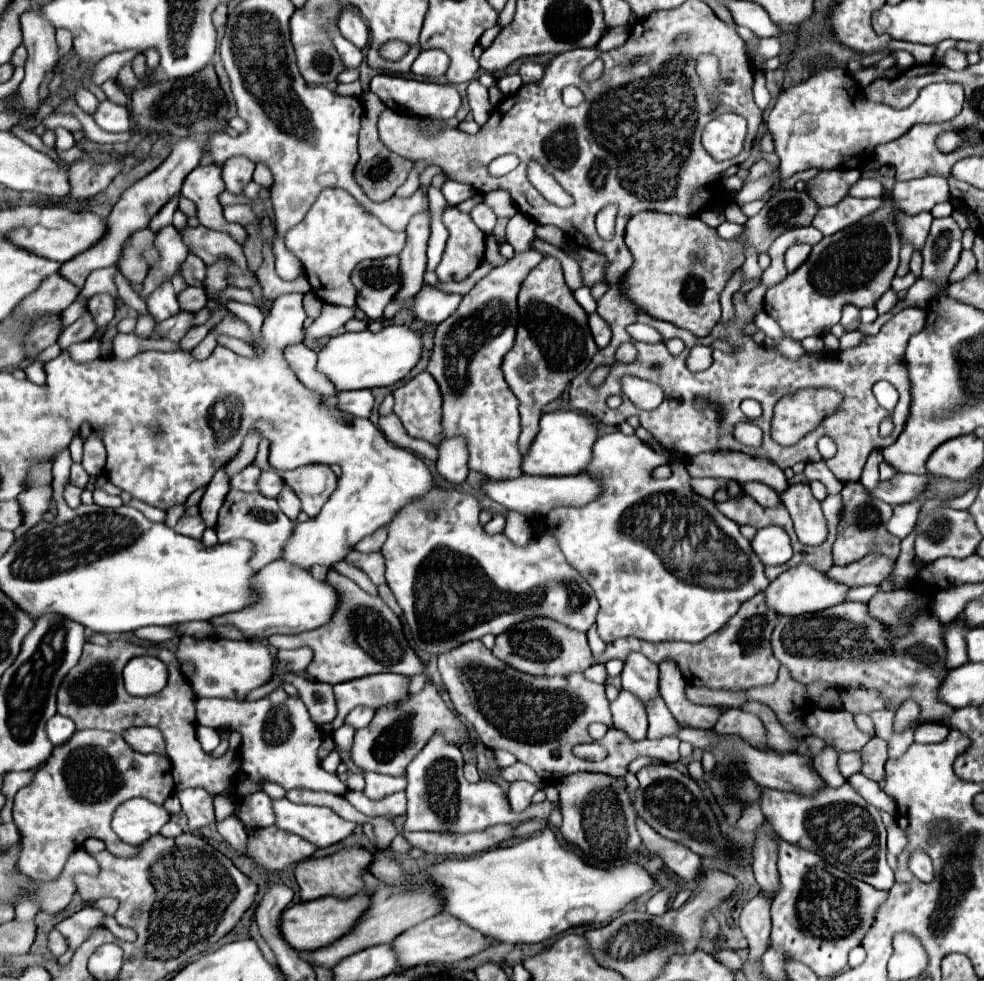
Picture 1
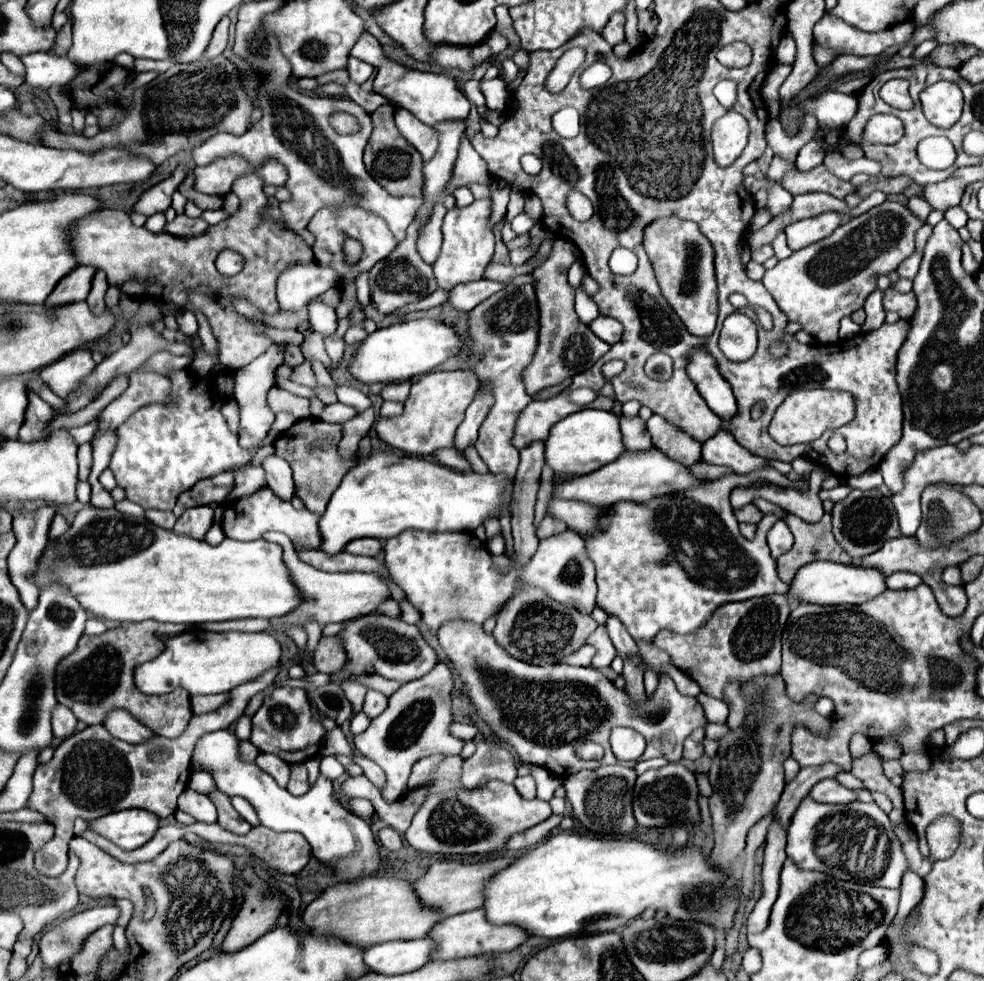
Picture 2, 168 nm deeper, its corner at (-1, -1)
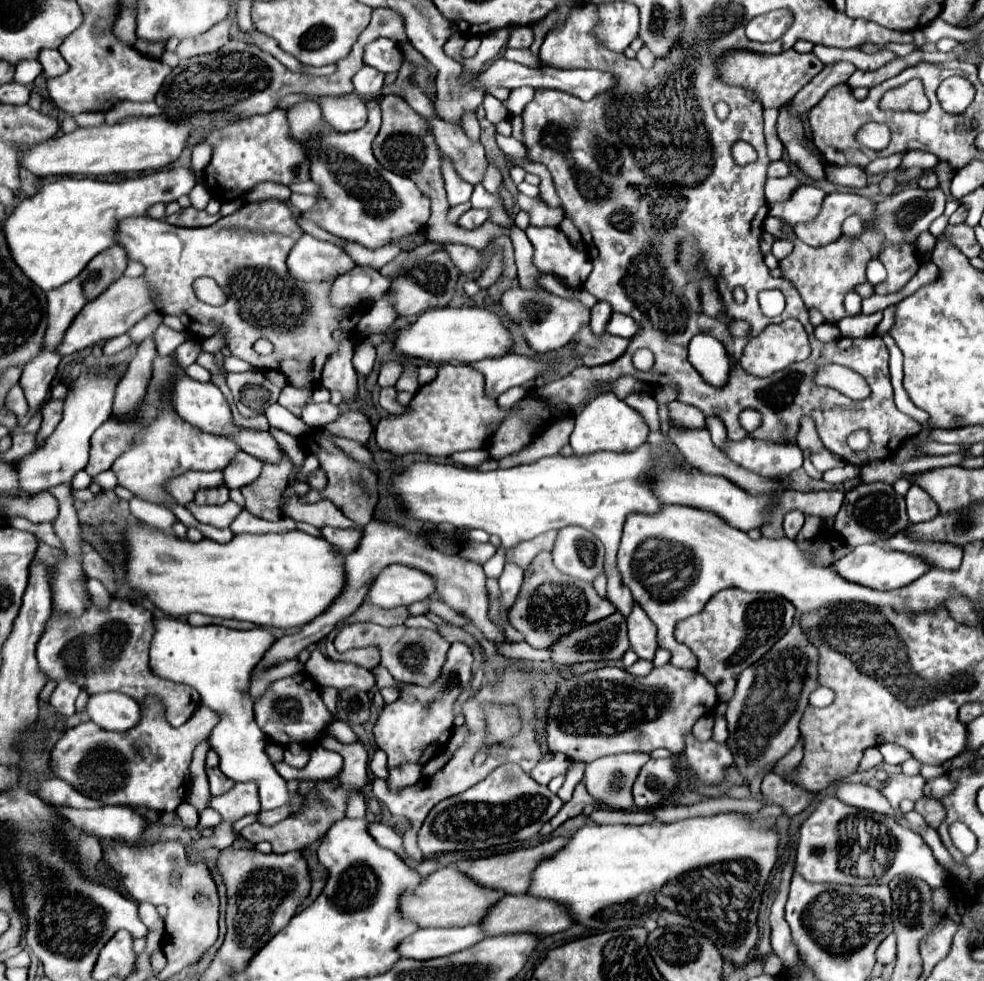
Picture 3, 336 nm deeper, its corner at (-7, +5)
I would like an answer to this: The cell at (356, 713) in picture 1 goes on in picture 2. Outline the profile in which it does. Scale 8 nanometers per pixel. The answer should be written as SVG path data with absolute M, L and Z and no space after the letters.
M369 690L367 692L367 698L365 698L365 704L363 704L363 712L369 718L375 718L375 716L379 716L387 708L387 702L389 702L389 698L385 694L375 692L375 690Z

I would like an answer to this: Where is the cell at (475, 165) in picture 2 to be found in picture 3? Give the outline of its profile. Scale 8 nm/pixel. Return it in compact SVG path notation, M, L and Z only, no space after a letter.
M522 193L518 194L517 204L520 209L530 215L530 224L537 227L559 226L559 208L547 206L543 201L537 201Z

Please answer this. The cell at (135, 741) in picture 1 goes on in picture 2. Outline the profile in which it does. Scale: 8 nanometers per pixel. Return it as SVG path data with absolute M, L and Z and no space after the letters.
M123 708L109 710L103 720L103 726L107 728L111 736L123 742L131 742L131 744L141 744L153 736L149 728L145 728L135 716L131 716L131 712L125 712Z

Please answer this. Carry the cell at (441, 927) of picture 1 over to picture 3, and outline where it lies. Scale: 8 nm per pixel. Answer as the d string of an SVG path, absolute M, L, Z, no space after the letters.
M519 894L519 896L503 896L495 906L491 906L491 910L487 910L487 918L479 926L487 930L487 936L515 934L515 932L531 932L539 936L549 936L549 934L567 930L569 926L573 926L573 920L565 912L565 908L561 908L557 902Z

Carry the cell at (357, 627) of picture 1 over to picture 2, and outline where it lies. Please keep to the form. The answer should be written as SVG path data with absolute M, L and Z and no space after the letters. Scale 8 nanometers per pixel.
M363 616L347 622L341 636L349 660L341 672L331 676L337 684L351 674L379 674L387 680L407 684L425 676L437 664L437 652L423 640L419 628L403 620L393 620L389 616Z

